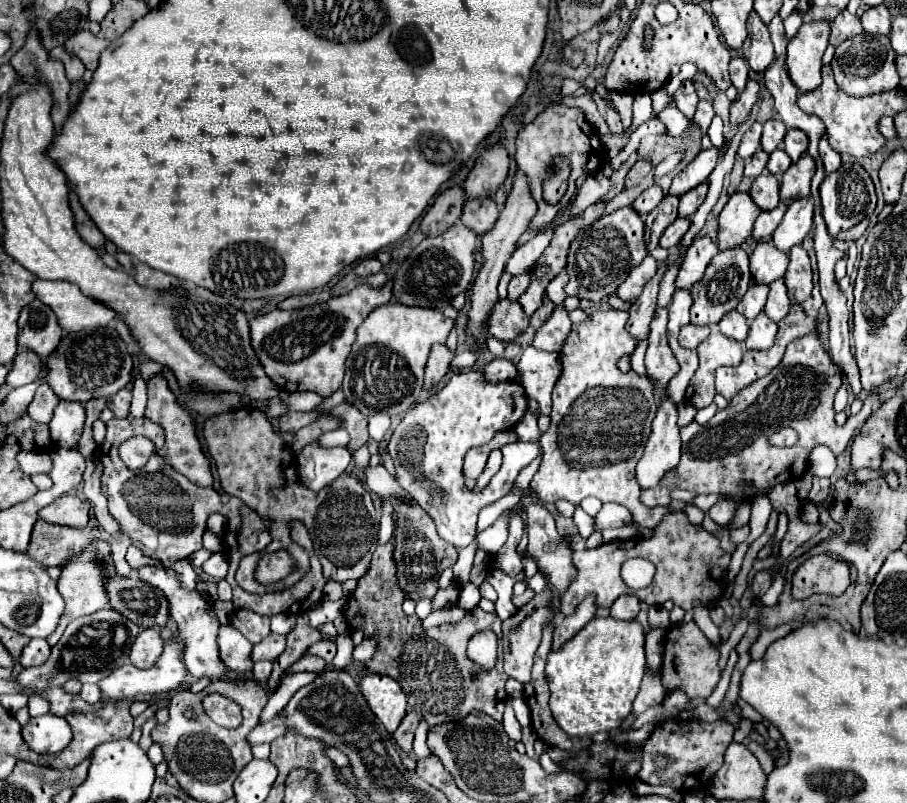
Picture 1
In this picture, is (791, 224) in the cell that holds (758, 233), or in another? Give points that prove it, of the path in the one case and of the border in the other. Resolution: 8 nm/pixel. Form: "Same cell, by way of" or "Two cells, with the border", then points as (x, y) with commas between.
Two cells, with the border (770, 241), (772, 235), (774, 234), (774, 231), (780, 226), (780, 223), (782, 222), (784, 215), (786, 214), (787, 204)

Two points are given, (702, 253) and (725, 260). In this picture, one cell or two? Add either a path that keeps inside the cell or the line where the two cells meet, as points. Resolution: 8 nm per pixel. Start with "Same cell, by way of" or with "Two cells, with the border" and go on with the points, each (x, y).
Two cells, with the border (690, 290), (696, 283), (700, 282), (712, 257), (715, 257), (719, 251)

